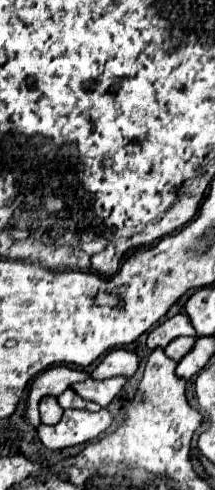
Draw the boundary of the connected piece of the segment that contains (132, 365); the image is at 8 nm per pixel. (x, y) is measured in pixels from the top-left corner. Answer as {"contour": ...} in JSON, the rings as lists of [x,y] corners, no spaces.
{"contour":[[[112,350],[94,368],[92,376],[98,378],[98,380],[114,378],[114,376],[130,378],[138,370],[138,362],[140,362],[140,358],[134,352],[128,352],[128,350]]]}

